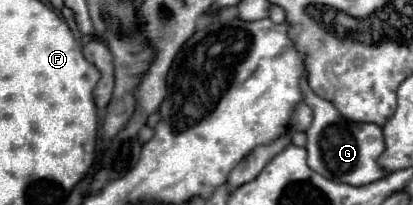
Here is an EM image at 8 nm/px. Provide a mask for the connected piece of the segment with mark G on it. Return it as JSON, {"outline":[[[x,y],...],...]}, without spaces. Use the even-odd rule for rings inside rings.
{"outline":[[[302,80],[302,94],[304,94],[304,102],[314,112],[312,126],[306,130],[306,136],[308,136],[308,144],[306,144],[308,166],[314,172],[322,174],[328,180],[344,182],[344,184],[350,184],[350,186],[366,186],[370,182],[376,182],[376,180],[388,176],[388,172],[378,164],[378,158],[384,152],[384,136],[382,136],[380,126],[376,126],[376,124],[356,124],[352,120],[346,120],[328,100],[318,98],[310,90],[306,80]]]}

